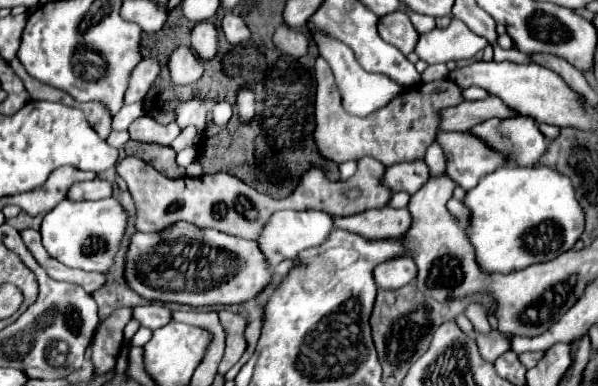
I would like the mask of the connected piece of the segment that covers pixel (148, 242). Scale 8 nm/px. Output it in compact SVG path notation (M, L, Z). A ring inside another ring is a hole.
M179 221L163 233L135 233L127 251L127 283L145 299L201 305L245 303L271 283L271 267L257 241Z

